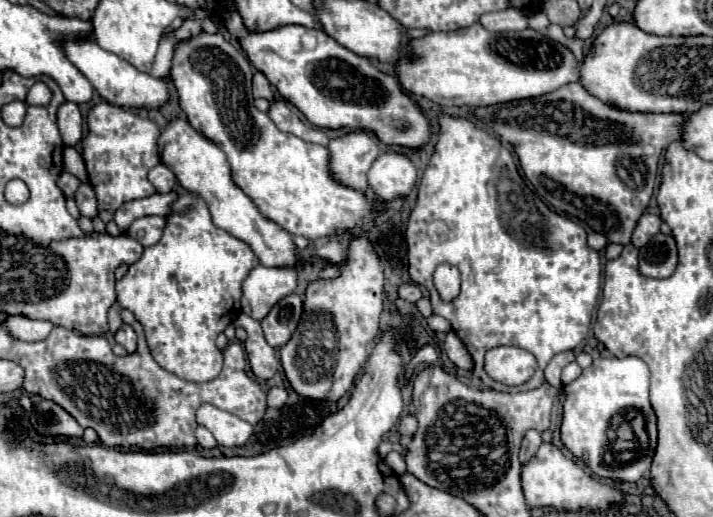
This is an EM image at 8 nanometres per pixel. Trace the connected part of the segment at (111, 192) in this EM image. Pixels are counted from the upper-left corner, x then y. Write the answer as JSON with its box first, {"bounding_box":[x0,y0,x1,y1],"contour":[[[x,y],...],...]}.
{"bounding_box":[81,101,161,211],"contour":[[[103,101],[91,107],[87,115],[87,129],[87,137],[81,141],[81,157],[87,167],[89,183],[97,195],[99,211],[117,211],[127,201],[155,193],[155,187],[147,179],[149,169],[161,161],[157,145],[161,129],[155,121],[137,117],[137,113]]]}

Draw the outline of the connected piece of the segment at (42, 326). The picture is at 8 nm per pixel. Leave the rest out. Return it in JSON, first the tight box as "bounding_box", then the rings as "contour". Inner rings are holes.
{"bounding_box":[3,315,53,341],"contour":[[[21,315],[7,317],[7,321],[3,325],[11,331],[13,337],[17,337],[21,341],[45,339],[45,335],[49,335],[49,331],[53,329],[53,323],[49,323],[49,321],[35,321],[35,319],[21,317]]]}

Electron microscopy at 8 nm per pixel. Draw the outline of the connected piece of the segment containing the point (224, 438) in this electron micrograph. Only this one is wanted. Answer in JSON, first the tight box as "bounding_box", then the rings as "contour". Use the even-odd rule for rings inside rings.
{"bounding_box":[197,405,253,447],"contour":[[[201,405],[197,409],[197,423],[207,427],[217,439],[217,443],[223,447],[243,445],[253,433],[253,427],[249,423],[213,405]]]}

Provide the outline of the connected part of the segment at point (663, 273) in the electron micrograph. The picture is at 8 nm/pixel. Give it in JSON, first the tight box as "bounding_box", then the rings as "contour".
{"bounding_box":[639,233,677,277],"contour":[[[663,233],[655,235],[639,251],[639,271],[645,277],[669,277],[677,267],[677,249],[675,239]]]}

